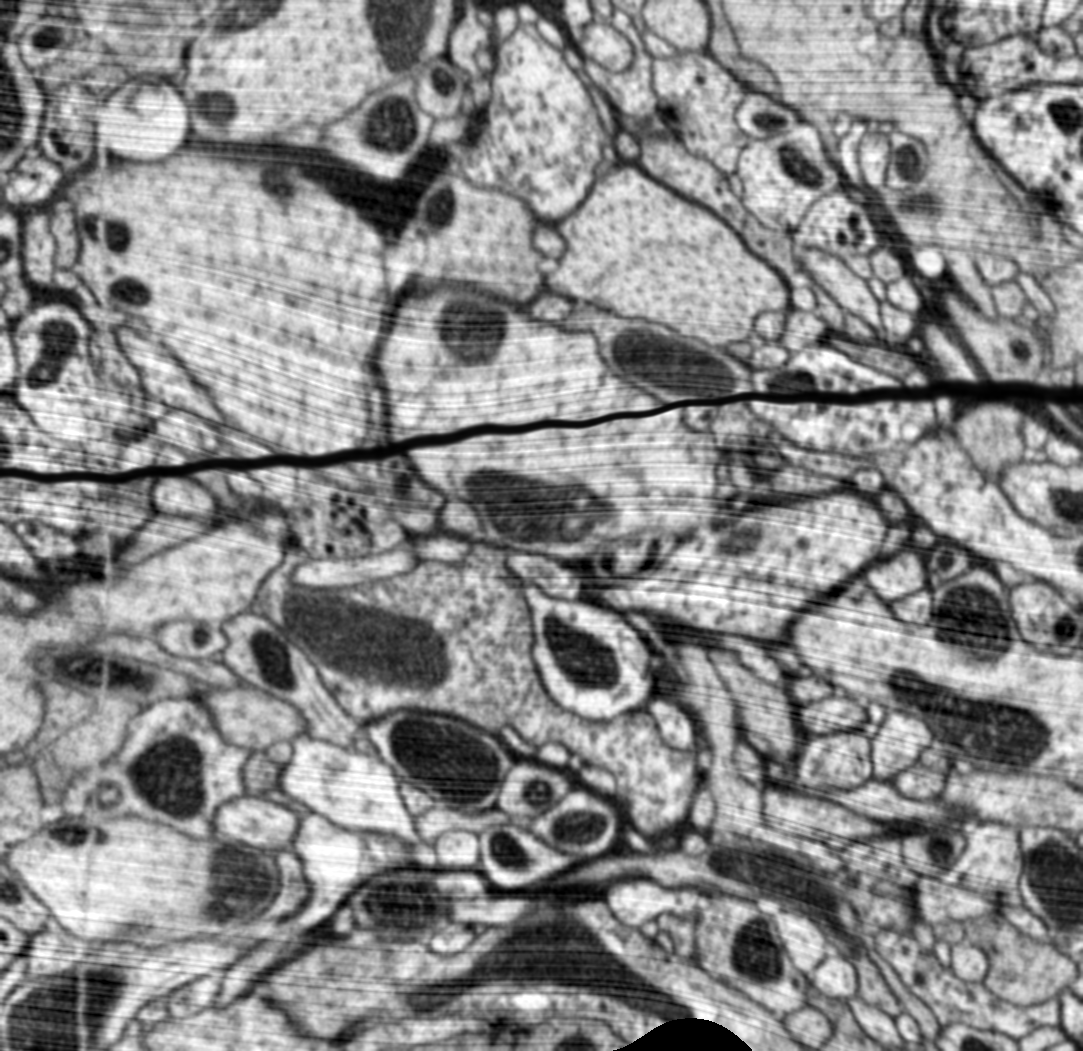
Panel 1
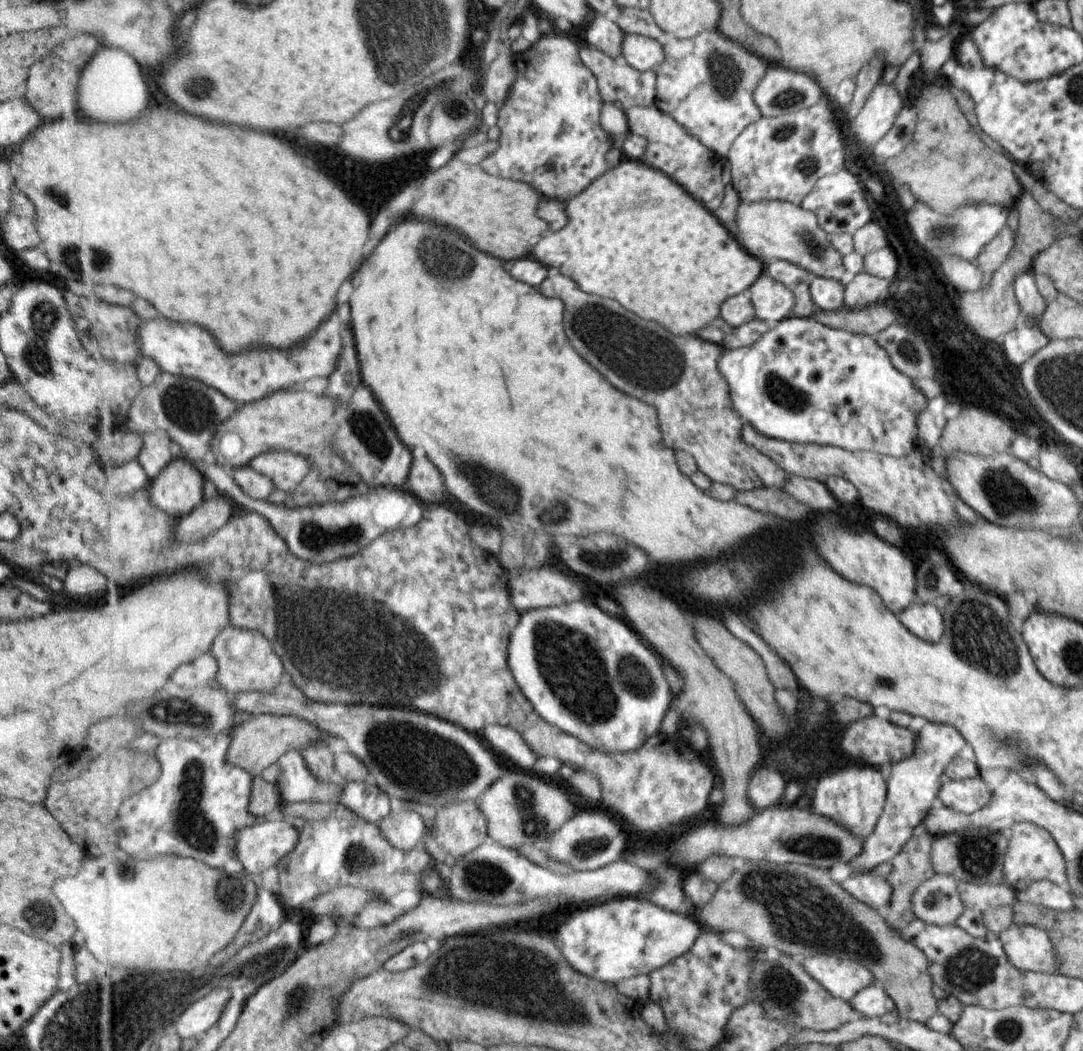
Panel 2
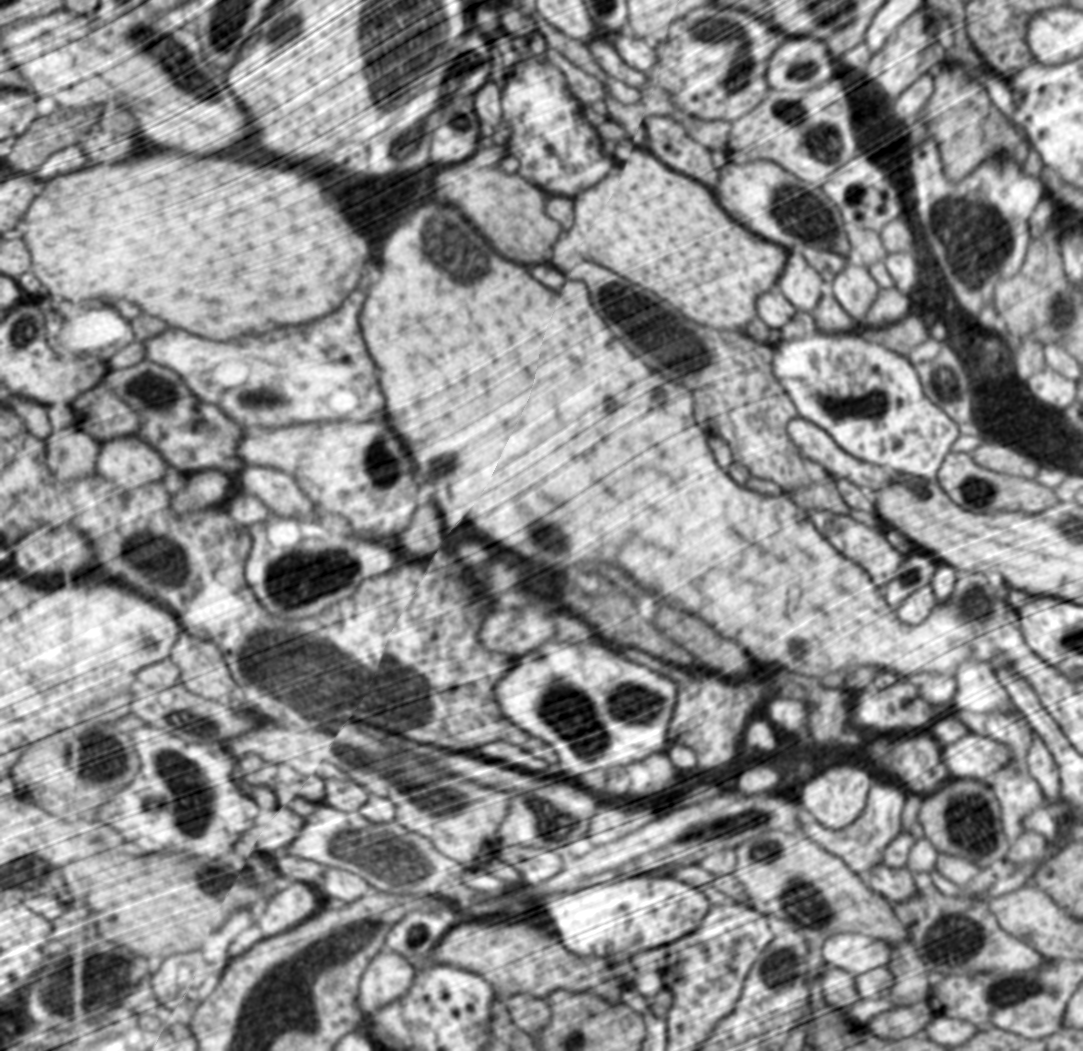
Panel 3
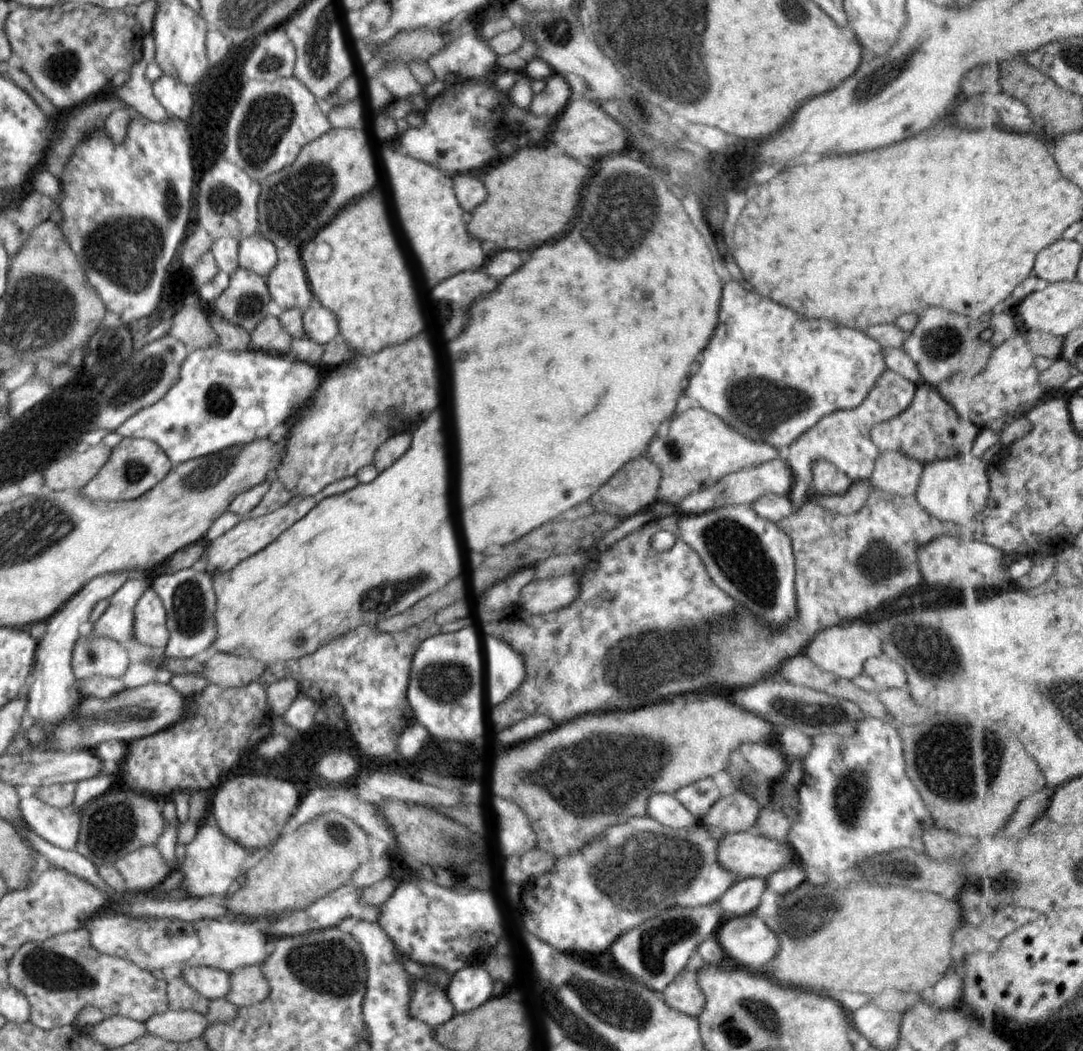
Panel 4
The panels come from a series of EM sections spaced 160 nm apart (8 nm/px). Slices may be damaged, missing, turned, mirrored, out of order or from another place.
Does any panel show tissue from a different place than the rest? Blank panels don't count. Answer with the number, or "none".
none

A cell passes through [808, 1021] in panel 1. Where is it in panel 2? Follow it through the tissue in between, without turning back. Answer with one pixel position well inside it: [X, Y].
[869, 1050]

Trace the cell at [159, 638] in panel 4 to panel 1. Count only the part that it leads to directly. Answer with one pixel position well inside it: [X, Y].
[917, 609]

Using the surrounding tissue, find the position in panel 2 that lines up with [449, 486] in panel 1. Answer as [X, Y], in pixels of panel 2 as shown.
[425, 443]

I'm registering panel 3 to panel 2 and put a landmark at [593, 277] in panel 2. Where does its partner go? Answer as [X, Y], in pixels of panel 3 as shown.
[614, 261]

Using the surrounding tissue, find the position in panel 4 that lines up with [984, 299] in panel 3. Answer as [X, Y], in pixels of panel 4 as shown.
[121, 294]

